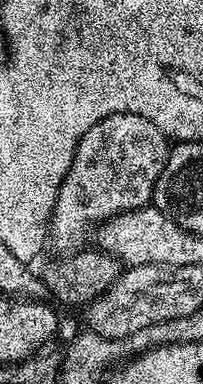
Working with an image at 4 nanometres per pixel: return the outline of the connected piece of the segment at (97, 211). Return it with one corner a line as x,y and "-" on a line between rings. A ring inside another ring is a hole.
115,113
94,123
94,127
90,127
90,131
82,135
74,151
70,171
66,171
66,179
62,179
56,202
52,204
51,248
56,248
57,254
60,255
79,253
89,244
94,230
105,221
131,209
143,209
151,202
156,180
158,175
162,175
162,167
166,163
169,152
169,138
165,137
162,131
158,131
158,127
150,123
150,119
142,119
142,115

